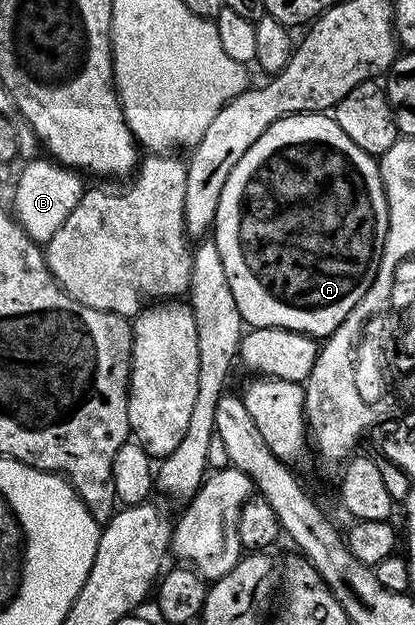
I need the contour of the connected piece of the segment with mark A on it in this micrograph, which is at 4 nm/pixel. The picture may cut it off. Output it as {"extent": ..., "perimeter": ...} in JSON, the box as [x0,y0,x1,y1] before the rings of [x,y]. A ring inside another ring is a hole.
{"extent":[212,112,389,340],"perimeter":[[[326,112],[289,114],[287,118],[276,120],[276,124],[269,126],[264,136],[260,136],[260,140],[256,140],[256,144],[252,144],[252,148],[248,148],[244,156],[240,156],[236,168],[232,168],[228,180],[224,183],[224,192],[220,192],[220,204],[216,208],[212,237],[216,248],[220,248],[220,260],[228,276],[228,285],[232,288],[232,296],[236,296],[236,308],[240,308],[240,316],[247,327],[275,326],[281,330],[295,330],[322,340],[338,328],[341,321],[358,304],[377,274],[389,226],[388,200],[384,184],[380,180],[378,164],[379,159],[364,152],[364,148],[356,148],[356,144],[352,144],[352,139],[345,134],[344,128],[340,128],[334,117]]]}

